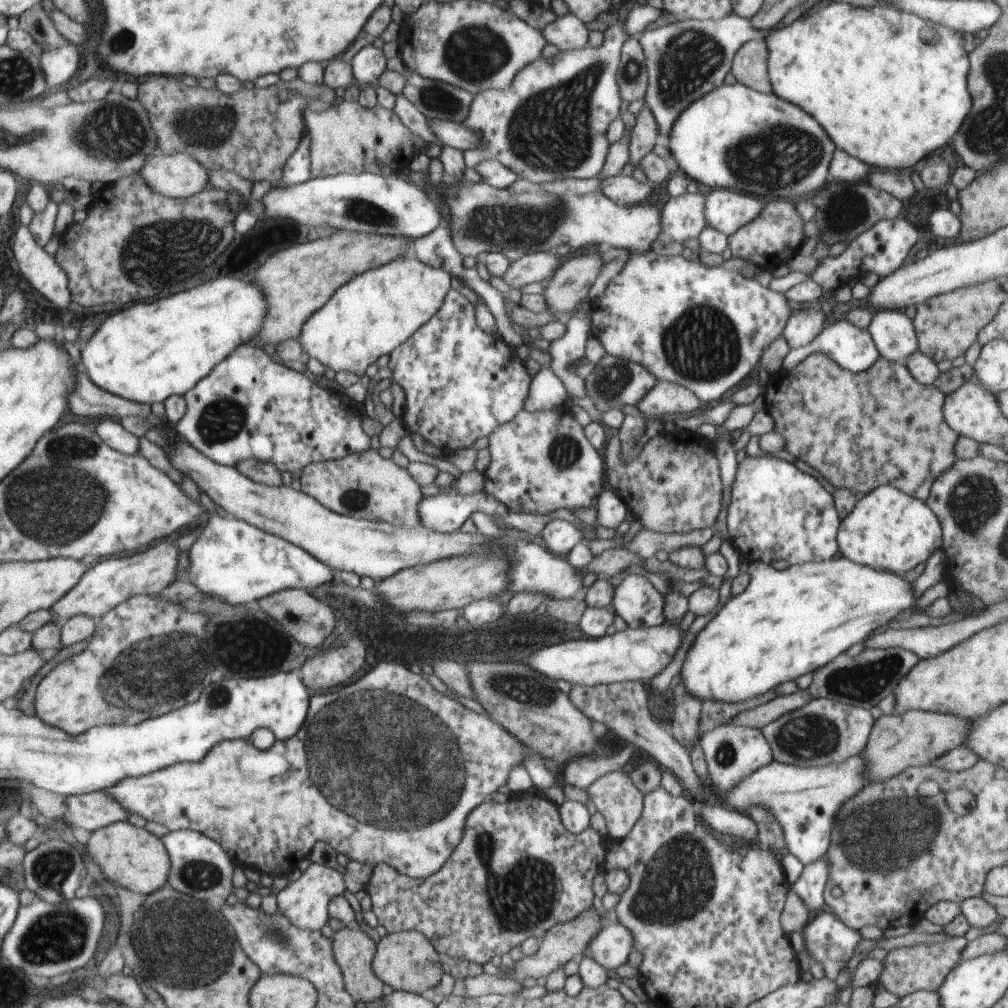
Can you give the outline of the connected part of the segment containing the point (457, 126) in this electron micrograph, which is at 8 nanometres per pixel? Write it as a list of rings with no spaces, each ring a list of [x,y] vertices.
[[[428,119],[427,123],[442,146],[451,146],[464,152],[479,145],[478,134],[464,128],[460,123],[440,119]]]

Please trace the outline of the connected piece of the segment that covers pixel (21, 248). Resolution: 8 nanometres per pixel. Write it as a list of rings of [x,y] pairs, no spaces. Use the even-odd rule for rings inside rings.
[[[18,227],[12,250],[19,271],[35,290],[58,308],[67,308],[74,295],[66,269],[34,240],[28,227]]]

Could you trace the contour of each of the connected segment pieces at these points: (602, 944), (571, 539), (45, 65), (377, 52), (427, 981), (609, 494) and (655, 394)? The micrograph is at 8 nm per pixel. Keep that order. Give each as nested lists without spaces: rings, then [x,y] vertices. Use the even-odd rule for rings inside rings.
[[[612,920],[592,939],[586,953],[601,967],[611,971],[628,962],[630,953],[634,950],[633,944],[630,930]]]
[[[555,519],[547,523],[540,536],[543,538],[544,548],[548,547],[556,556],[568,556],[582,539],[578,528],[564,519]]]
[[[70,42],[55,49],[43,50],[39,63],[50,91],[54,91],[74,76],[74,72],[78,68],[78,60],[76,45]]]
[[[369,45],[350,52],[348,59],[353,70],[354,80],[362,86],[375,84],[386,70],[388,61],[382,49]]]
[[[421,932],[388,933],[377,944],[373,971],[383,984],[392,986],[395,991],[403,990],[421,995],[428,987],[435,987],[444,974],[439,955],[428,937]]]
[[[612,489],[600,492],[595,500],[594,508],[597,510],[595,522],[604,528],[615,529],[626,520],[629,511],[620,493]]]
[[[658,381],[635,406],[646,417],[670,418],[674,414],[690,414],[701,403],[685,386],[670,381]]]

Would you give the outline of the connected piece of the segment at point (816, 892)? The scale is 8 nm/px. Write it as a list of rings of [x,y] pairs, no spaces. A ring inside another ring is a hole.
[[[822,855],[814,862],[801,867],[801,873],[790,883],[790,888],[805,902],[805,908],[812,916],[826,909],[823,888],[829,877],[829,858]]]

